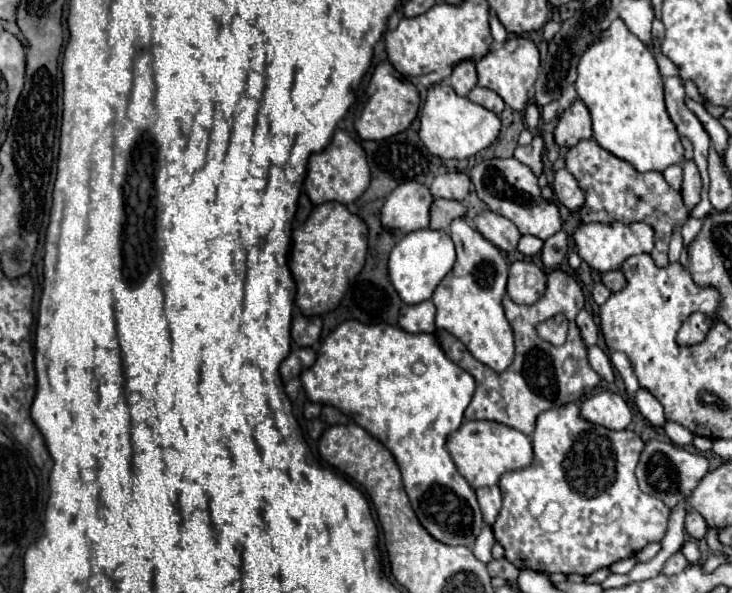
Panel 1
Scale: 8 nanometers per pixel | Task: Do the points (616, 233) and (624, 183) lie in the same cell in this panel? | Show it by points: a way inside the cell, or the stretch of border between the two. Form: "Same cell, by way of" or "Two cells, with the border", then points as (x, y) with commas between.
Two cells, with the border (580, 221), (586, 223), (622, 222), (628, 225), (635, 222), (644, 222), (651, 226), (654, 232), (654, 246), (650, 253)

